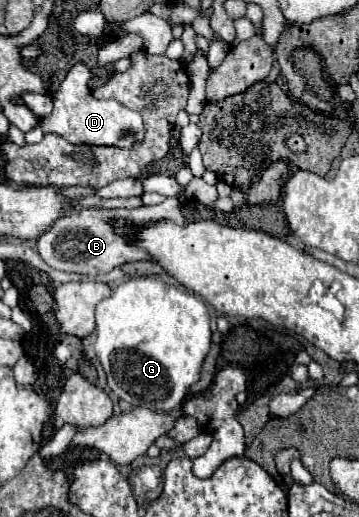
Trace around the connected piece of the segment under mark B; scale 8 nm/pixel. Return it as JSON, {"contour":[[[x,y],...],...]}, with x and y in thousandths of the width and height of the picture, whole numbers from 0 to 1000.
{"contour":[[[465,383],[460,391],[448,391],[443,398],[393,398],[393,402],[370,402],[370,406],[287,406],[287,402],[231,402],[214,414],[164,422],[109,464],[103,464],[103,480],[114,499],[153,522],[175,522],[175,526],[214,526],[214,530],[237,530],[237,534],[270,534],[270,530],[292,530],[309,518],[326,518],[348,507],[370,507],[370,503],[415,503],[415,491],[404,491],[404,484],[382,484],[382,476],[370,476],[365,468],[354,468],[354,460],[337,460],[320,453],[315,437],[304,437],[309,422],[348,422],[365,426],[382,441],[393,441],[404,429],[421,426],[482,426],[493,433],[515,433],[515,422],[504,414],[504,406],[493,406],[493,383]]]}

